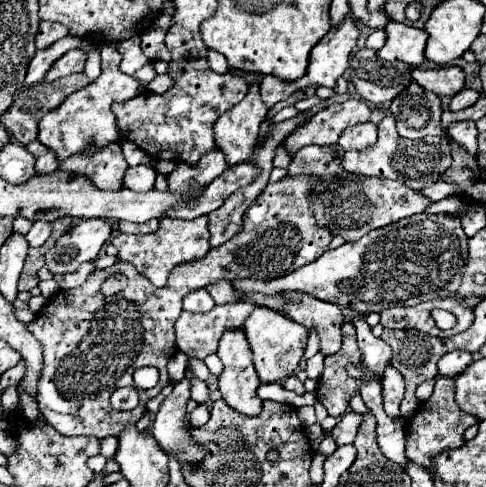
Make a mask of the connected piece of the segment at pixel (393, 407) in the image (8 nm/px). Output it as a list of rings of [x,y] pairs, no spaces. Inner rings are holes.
[[[392,366],[386,368],[382,378],[382,398],[384,398],[384,410],[390,418],[400,418],[400,402],[404,398],[404,378],[394,370]]]

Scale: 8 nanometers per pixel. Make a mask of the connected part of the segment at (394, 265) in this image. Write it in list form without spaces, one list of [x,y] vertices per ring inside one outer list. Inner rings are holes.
[[[416,214],[372,230],[360,240],[326,250],[318,260],[300,266],[282,278],[270,282],[240,280],[234,282],[234,286],[244,294],[280,294],[286,290],[306,292],[324,302],[352,308],[358,314],[382,312],[390,306],[414,306],[424,300],[452,296],[462,280],[466,244],[468,238],[460,228],[460,218],[450,214]]]

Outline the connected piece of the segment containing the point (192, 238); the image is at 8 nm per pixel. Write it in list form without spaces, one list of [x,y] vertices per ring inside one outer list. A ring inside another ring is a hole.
[[[200,216],[194,220],[176,220],[176,218],[162,218],[160,228],[150,234],[118,234],[112,238],[112,244],[120,250],[118,260],[130,262],[142,276],[146,276],[154,286],[162,288],[168,282],[168,274],[174,266],[184,262],[200,260],[208,254],[208,218]]]

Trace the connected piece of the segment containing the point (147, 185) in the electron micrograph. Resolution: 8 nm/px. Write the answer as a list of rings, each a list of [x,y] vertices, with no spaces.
[[[134,166],[128,168],[124,176],[124,186],[134,192],[148,192],[154,188],[154,180],[156,180],[156,172],[150,166]]]

